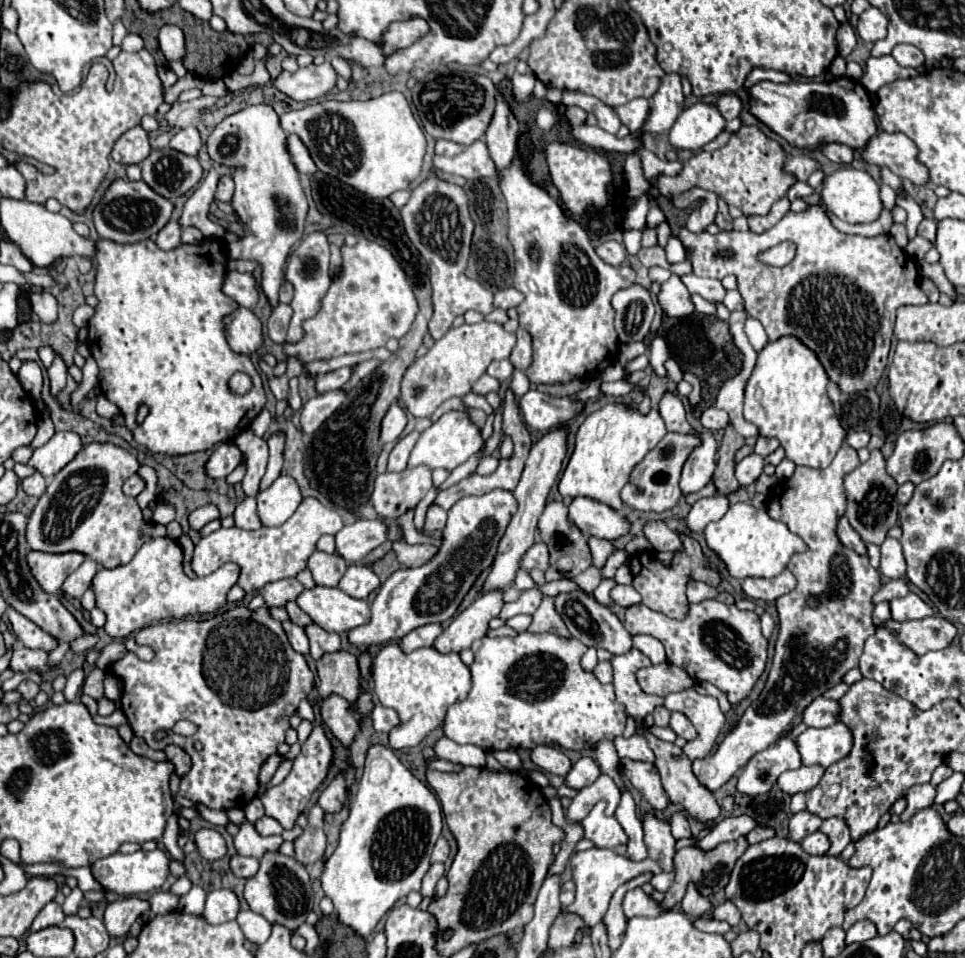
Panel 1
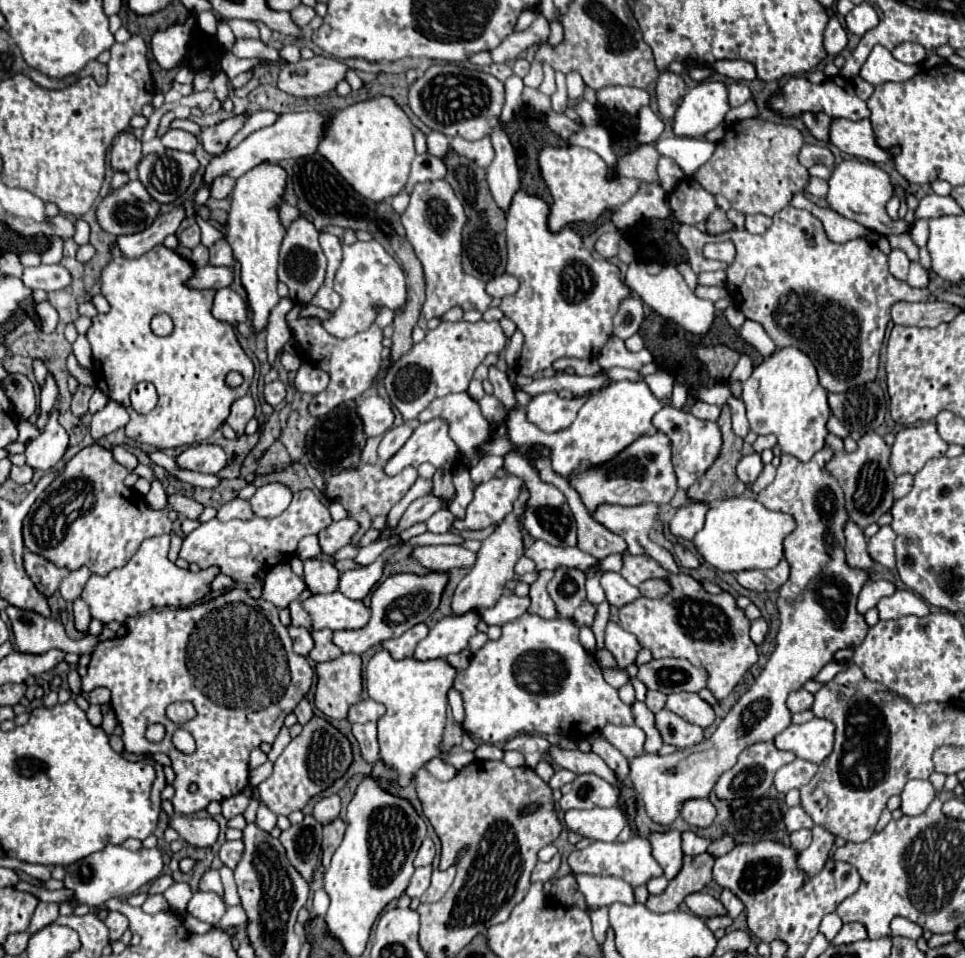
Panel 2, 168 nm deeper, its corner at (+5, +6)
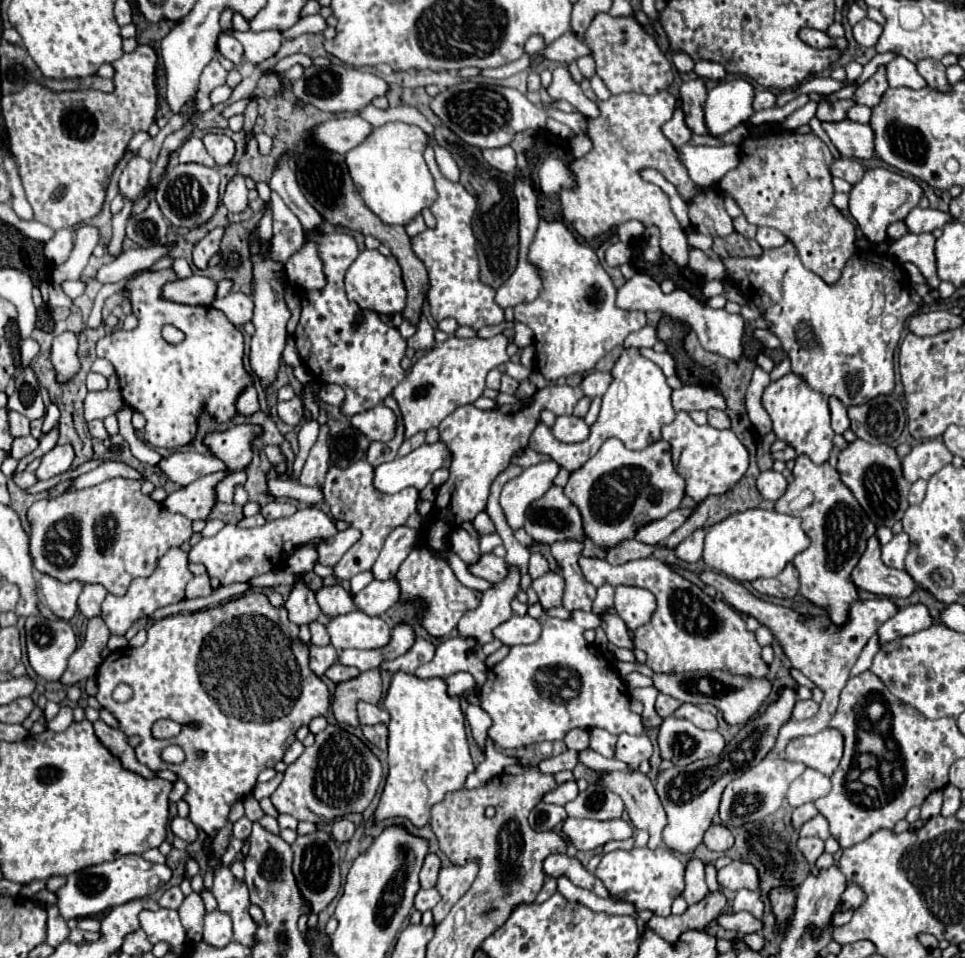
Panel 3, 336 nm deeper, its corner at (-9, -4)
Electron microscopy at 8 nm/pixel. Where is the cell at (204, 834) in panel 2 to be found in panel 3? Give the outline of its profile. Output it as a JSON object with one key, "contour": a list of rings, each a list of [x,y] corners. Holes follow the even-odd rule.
{"contour":[[[177,816],[177,818],[171,822],[171,830],[173,830],[175,836],[183,838],[185,842],[195,842],[195,840],[199,838],[197,826],[195,826],[189,818],[179,818],[179,816]]]}

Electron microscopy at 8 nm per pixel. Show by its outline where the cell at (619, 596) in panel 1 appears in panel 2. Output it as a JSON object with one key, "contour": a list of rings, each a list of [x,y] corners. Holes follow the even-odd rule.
{"contour":[[[603,572],[599,580],[601,580],[601,588],[607,594],[607,602],[615,608],[621,608],[641,596],[639,590],[631,586],[619,572]]]}

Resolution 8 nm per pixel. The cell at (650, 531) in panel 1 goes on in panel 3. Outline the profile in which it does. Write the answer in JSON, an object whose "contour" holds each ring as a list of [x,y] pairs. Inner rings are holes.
{"contour":[[[703,570],[699,572],[699,580],[705,582],[707,586],[713,586],[717,588],[723,598],[739,612],[745,612],[745,614],[751,614],[755,616],[761,624],[769,626],[771,632],[775,634],[775,638],[781,642],[787,658],[791,660],[791,664],[801,670],[811,682],[815,682],[823,692],[825,692],[825,698],[821,702],[821,708],[819,712],[813,716],[813,718],[807,718],[807,720],[801,720],[797,724],[785,724],[781,728],[781,734],[779,734],[779,740],[777,740],[777,746],[773,748],[773,752],[781,752],[787,742],[791,738],[797,738],[797,736],[809,736],[809,734],[817,734],[819,730],[827,728],[831,716],[835,714],[837,710],[837,702],[839,702],[839,694],[849,678],[849,670],[851,666],[857,662],[859,658],[859,652],[863,650],[863,646],[867,644],[867,640],[877,632],[877,628],[889,620],[891,616],[897,614],[897,606],[889,600],[889,598],[873,598],[873,600],[865,600],[865,602],[855,602],[851,606],[851,614],[849,614],[849,624],[843,626],[843,628],[837,628],[833,626],[827,616],[819,616],[819,618],[801,618],[797,616],[797,612],[789,610],[789,608],[783,608],[783,606],[777,606],[777,604],[771,604],[771,602],[763,602],[759,598],[755,598],[751,592],[747,592],[739,582],[735,580],[729,580],[727,576],[719,574],[719,572],[713,572],[713,570]]]}

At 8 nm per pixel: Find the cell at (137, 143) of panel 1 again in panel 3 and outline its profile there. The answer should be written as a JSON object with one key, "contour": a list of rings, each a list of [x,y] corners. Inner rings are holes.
{"contour":[[[133,156],[129,160],[129,164],[125,166],[121,178],[119,178],[119,190],[125,198],[137,198],[137,194],[147,186],[147,178],[151,174],[151,162],[141,158],[141,156]]]}

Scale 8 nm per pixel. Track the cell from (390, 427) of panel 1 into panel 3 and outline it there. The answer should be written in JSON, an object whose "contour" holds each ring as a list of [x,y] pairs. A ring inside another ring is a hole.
{"contour":[[[377,404],[367,412],[355,414],[351,424],[373,442],[389,442],[397,430],[397,416],[385,404]]]}

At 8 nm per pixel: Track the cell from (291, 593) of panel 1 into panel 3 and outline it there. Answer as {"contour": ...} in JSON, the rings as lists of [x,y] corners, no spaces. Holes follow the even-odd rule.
{"contour":[[[297,574],[297,580],[289,592],[289,598],[285,600],[285,610],[289,612],[289,620],[295,622],[297,626],[301,624],[311,624],[319,616],[319,604],[315,600],[313,590],[307,586],[301,574]]]}

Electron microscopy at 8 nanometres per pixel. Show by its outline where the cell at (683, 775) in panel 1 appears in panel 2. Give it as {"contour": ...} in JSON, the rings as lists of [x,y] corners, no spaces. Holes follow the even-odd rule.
{"contour":[[[687,800],[685,808],[681,808],[681,818],[695,828],[707,828],[715,820],[715,806],[705,800]]]}

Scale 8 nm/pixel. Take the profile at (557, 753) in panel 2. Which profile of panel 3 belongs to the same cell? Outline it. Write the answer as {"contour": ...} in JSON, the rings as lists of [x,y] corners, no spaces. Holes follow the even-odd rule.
{"contour":[[[635,770],[629,772],[597,772],[597,784],[619,794],[627,806],[629,818],[637,830],[649,832],[649,848],[661,846],[661,832],[667,824],[665,810],[653,788],[653,782]]]}

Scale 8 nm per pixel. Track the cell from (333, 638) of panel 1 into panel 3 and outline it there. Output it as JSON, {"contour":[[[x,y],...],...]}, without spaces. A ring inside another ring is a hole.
{"contour":[[[335,662],[327,672],[325,672],[325,676],[327,678],[331,678],[335,684],[337,682],[345,682],[345,680],[349,680],[349,678],[355,678],[355,676],[359,676],[359,668],[353,668],[353,666],[343,666],[341,662]]]}

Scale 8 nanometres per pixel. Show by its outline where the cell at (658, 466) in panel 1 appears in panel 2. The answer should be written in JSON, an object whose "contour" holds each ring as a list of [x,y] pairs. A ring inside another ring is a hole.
{"contour":[[[661,432],[653,436],[641,436],[615,458],[599,466],[589,466],[579,472],[571,472],[567,478],[571,488],[575,488],[589,512],[595,512],[601,504],[619,504],[619,506],[637,506],[645,502],[667,504],[677,492],[677,478],[671,464],[671,446],[669,438]]]}

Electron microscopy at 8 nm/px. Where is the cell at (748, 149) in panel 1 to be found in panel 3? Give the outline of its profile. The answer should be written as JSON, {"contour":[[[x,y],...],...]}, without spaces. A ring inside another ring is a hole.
{"contour":[[[781,132],[749,136],[739,144],[749,148],[749,154],[741,152],[741,162],[735,170],[727,172],[719,182],[719,190],[731,196],[743,210],[747,222],[753,226],[771,226],[781,230],[797,248],[805,268],[821,276],[827,284],[833,284],[849,256],[855,252],[855,226],[831,204],[833,184],[829,166],[833,162],[831,150],[809,132]]]}

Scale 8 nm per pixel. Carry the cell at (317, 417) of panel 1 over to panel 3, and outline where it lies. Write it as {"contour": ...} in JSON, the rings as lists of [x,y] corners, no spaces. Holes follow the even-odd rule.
{"contour":[[[347,232],[333,234],[315,234],[311,238],[321,254],[325,264],[327,284],[323,290],[311,290],[301,294],[301,320],[295,330],[295,342],[301,356],[301,362],[319,376],[319,380],[333,382],[345,390],[345,400],[341,404],[343,416],[361,414],[379,402],[383,402],[393,388],[405,378],[403,368],[399,366],[405,356],[405,340],[399,330],[381,322],[377,312],[365,310],[365,318],[357,330],[353,330],[353,316],[359,310],[355,302],[349,302],[343,288],[343,278],[347,268],[359,256],[355,238]]]}

